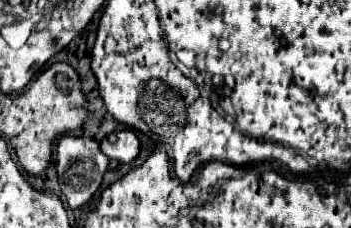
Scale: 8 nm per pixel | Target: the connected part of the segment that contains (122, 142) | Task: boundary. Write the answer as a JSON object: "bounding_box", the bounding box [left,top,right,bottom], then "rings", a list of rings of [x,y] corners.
{"bounding_box":[100,130,140,164],"rings":[[[120,130],[120,132],[108,134],[100,142],[100,150],[108,158],[130,164],[140,154],[140,142],[138,142],[138,138],[136,138],[136,134],[132,130]]]}

